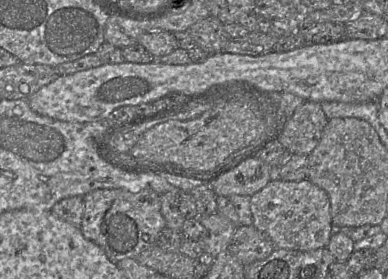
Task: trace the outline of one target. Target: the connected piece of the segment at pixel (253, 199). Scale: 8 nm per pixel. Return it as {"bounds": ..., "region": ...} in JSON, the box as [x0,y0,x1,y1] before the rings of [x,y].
{"bounds":[250,179,332,251],"region":[[[308,179],[302,181],[271,180],[250,197],[253,226],[265,234],[276,248],[314,251],[327,248],[332,236],[330,198],[326,191]]]}

